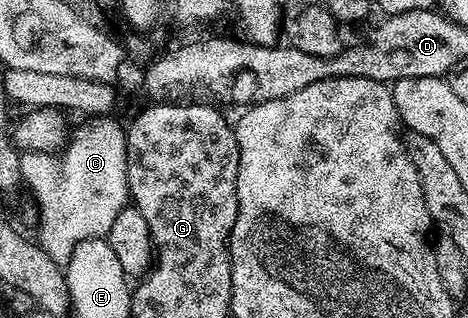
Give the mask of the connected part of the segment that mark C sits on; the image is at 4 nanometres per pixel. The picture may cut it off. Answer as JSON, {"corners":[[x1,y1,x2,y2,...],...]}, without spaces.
{"corners":[[96,117,91,121,84,121,80,128,73,130,70,135,70,142,63,148,62,154,59,156,60,163,56,160,55,154,47,151,26,151,20,156,20,177,23,186,29,187,32,190,31,198,34,200,38,208,38,242,42,250,52,258,55,263,67,265,70,257,74,253,74,249,82,241,87,239,103,239,110,233,110,225,114,221,114,217,118,217,118,213,122,208,129,206,130,196,128,194,128,178,126,177,126,131,123,126,119,127,118,124,112,120,112,117]]}

